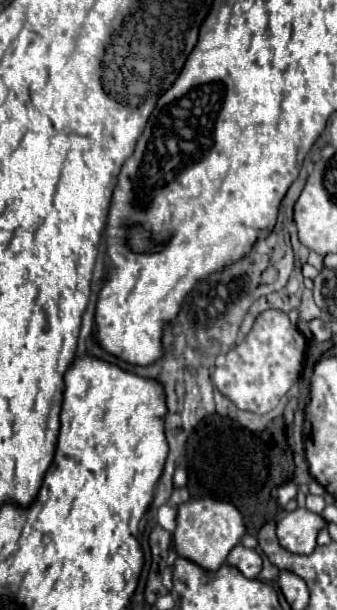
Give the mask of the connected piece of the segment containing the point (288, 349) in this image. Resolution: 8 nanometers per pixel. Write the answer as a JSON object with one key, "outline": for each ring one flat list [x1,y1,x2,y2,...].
{"outline":[[266,309,256,317,244,341,226,355,222,365,216,367,216,371,212,373,212,381,216,389,238,409,250,413,270,413,298,381,302,361,304,351,298,341,298,329,290,323,284,311]]}

